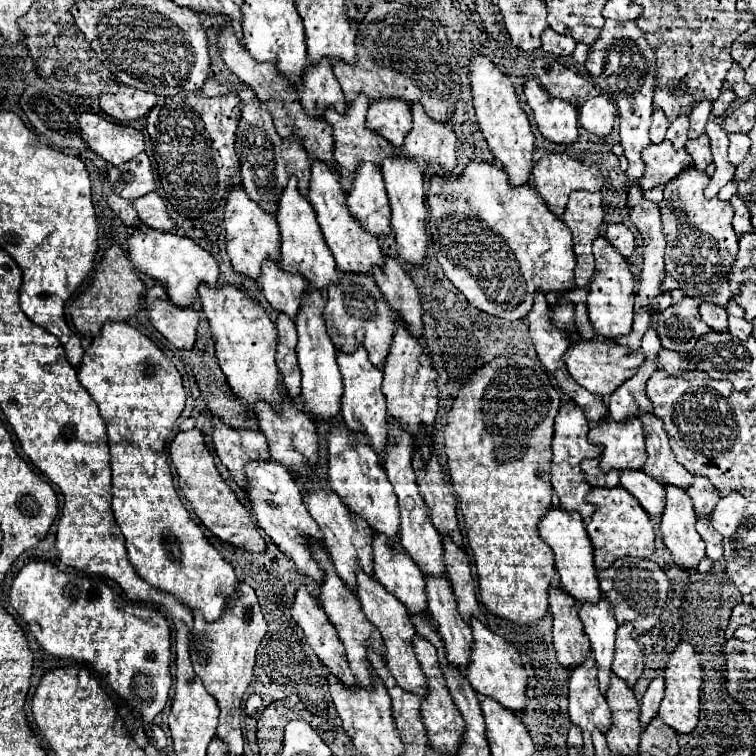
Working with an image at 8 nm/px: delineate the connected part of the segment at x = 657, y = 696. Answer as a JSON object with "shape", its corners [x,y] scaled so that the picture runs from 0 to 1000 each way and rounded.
{"shape":[[[870,892],[860,902],[860,907],[849,923],[849,944],[847,944],[849,958],[857,958],[870,944],[870,934],[876,929],[876,923],[878,923],[878,894]]]}

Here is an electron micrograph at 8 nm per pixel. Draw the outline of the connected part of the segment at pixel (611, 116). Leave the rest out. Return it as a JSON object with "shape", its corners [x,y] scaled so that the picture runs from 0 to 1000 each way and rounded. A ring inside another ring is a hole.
{"shape":[[[804,127],[780,130],[767,143],[767,164],[788,180],[804,180],[815,167],[815,140]]]}

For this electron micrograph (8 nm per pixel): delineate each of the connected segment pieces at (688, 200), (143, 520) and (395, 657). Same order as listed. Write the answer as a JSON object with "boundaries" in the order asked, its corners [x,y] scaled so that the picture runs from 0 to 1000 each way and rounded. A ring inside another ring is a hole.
{"boundaries":[[[[913,222],[902,228],[897,235],[892,235],[881,249],[878,249],[878,265],[873,267],[873,288],[876,288],[876,307],[881,312],[881,360],[897,373],[897,381],[918,394],[923,402],[939,399],[947,405],[960,407],[963,399],[968,397],[963,365],[966,357],[974,347],[976,336],[976,312],[968,304],[968,275],[963,267],[955,267],[947,262],[947,267],[931,267],[931,246],[939,241],[931,228]]],[[[146,423],[135,429],[132,444],[114,463],[103,484],[103,505],[130,534],[140,558],[148,603],[148,675],[167,712],[175,749],[196,772],[225,783],[251,807],[267,807],[275,823],[288,820],[315,765],[243,672],[217,598],[246,534],[238,492],[177,431]]],[[[481,757],[474,759],[474,791],[476,791],[479,810],[484,812],[484,817],[505,839],[505,847],[508,847],[508,854],[511,854],[511,878],[513,878],[513,886],[519,889],[519,894],[524,897],[526,907],[534,910],[534,913],[540,913],[540,915],[545,915],[545,918],[563,921],[563,907],[566,905],[563,905],[561,889],[556,886],[550,865],[545,860],[545,844],[548,844],[550,833],[548,833],[548,828],[545,828],[545,823],[542,823],[540,810],[534,807],[534,802],[529,796],[524,796],[524,791],[519,786],[513,786],[503,770],[492,767]]]]}

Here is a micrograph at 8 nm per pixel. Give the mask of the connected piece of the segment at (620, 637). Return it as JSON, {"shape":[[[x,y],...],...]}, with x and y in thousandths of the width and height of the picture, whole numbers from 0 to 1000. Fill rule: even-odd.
{"shape":[[[823,825],[817,828],[815,836],[815,865],[812,865],[812,892],[823,897],[833,910],[844,902],[852,886],[852,868],[841,847],[836,844],[836,825]]]}

